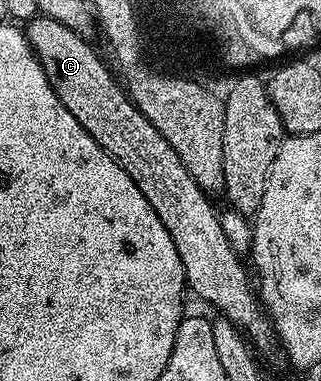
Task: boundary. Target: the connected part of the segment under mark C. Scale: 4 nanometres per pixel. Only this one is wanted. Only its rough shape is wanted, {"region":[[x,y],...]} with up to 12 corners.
{"region":[[84,34],[25,37],[59,101],[135,181],[190,292],[258,352],[275,323],[218,208]]}

